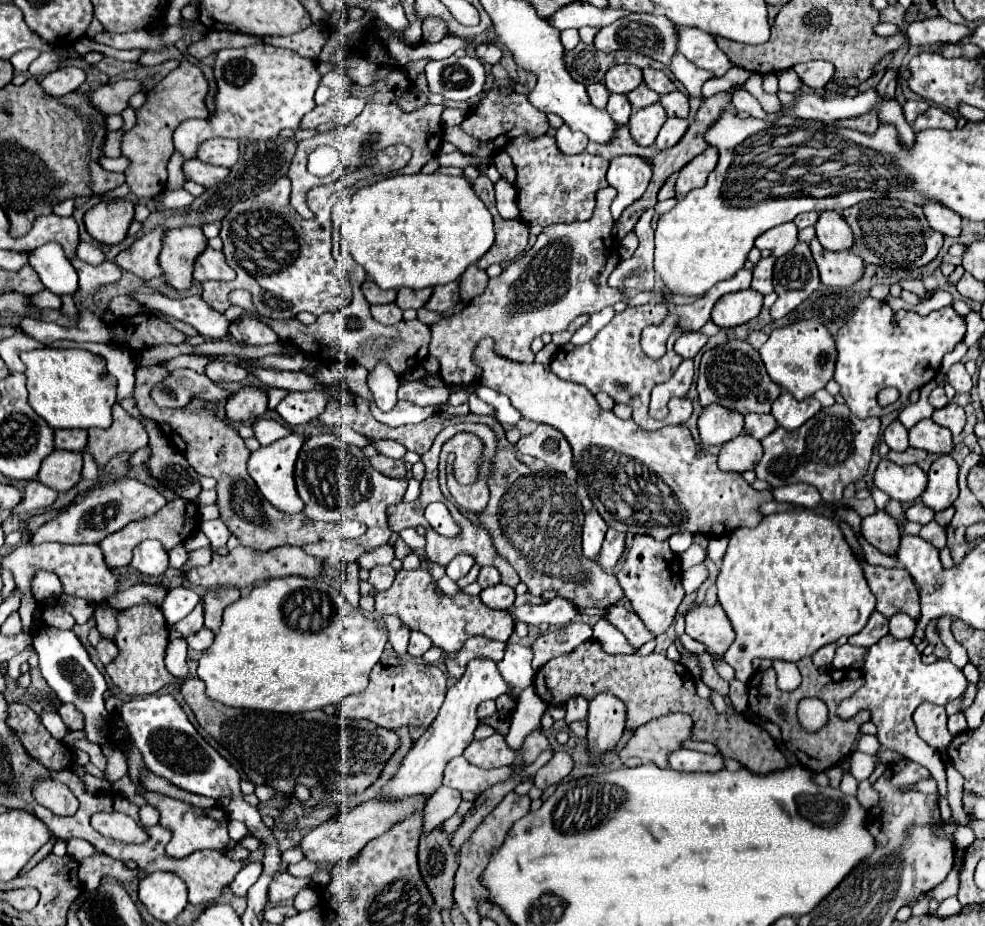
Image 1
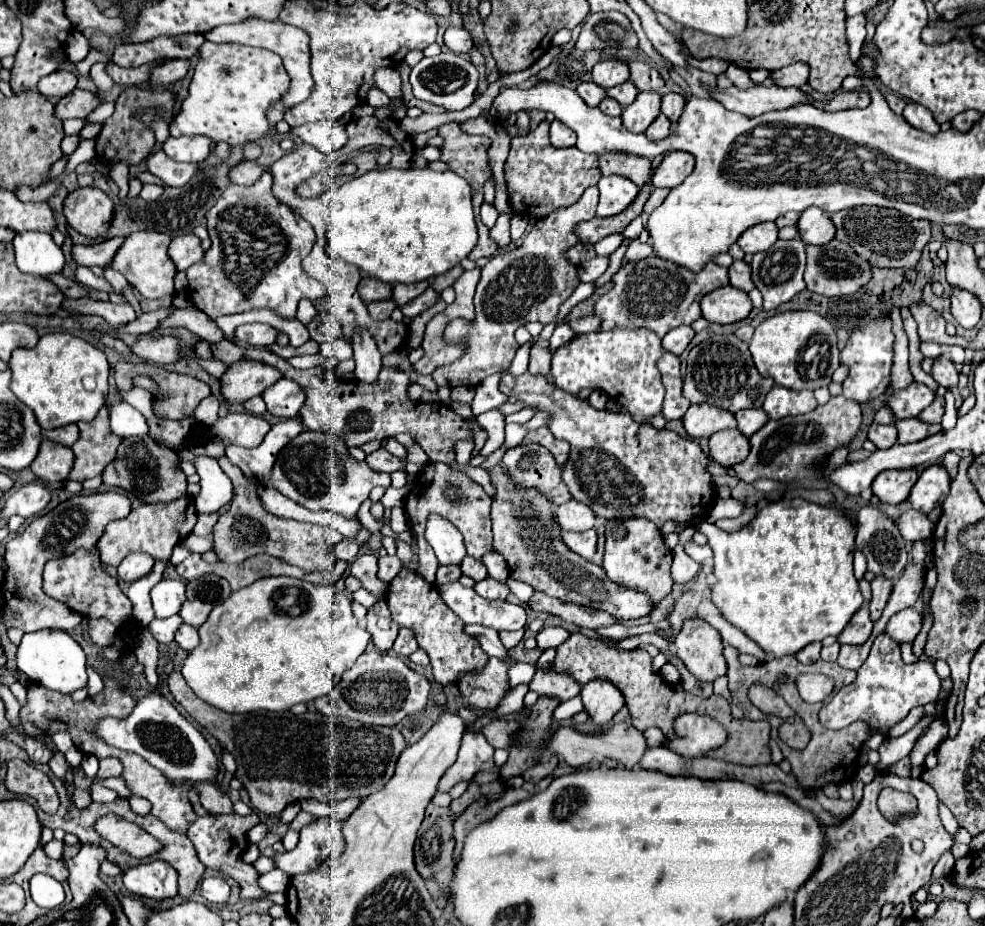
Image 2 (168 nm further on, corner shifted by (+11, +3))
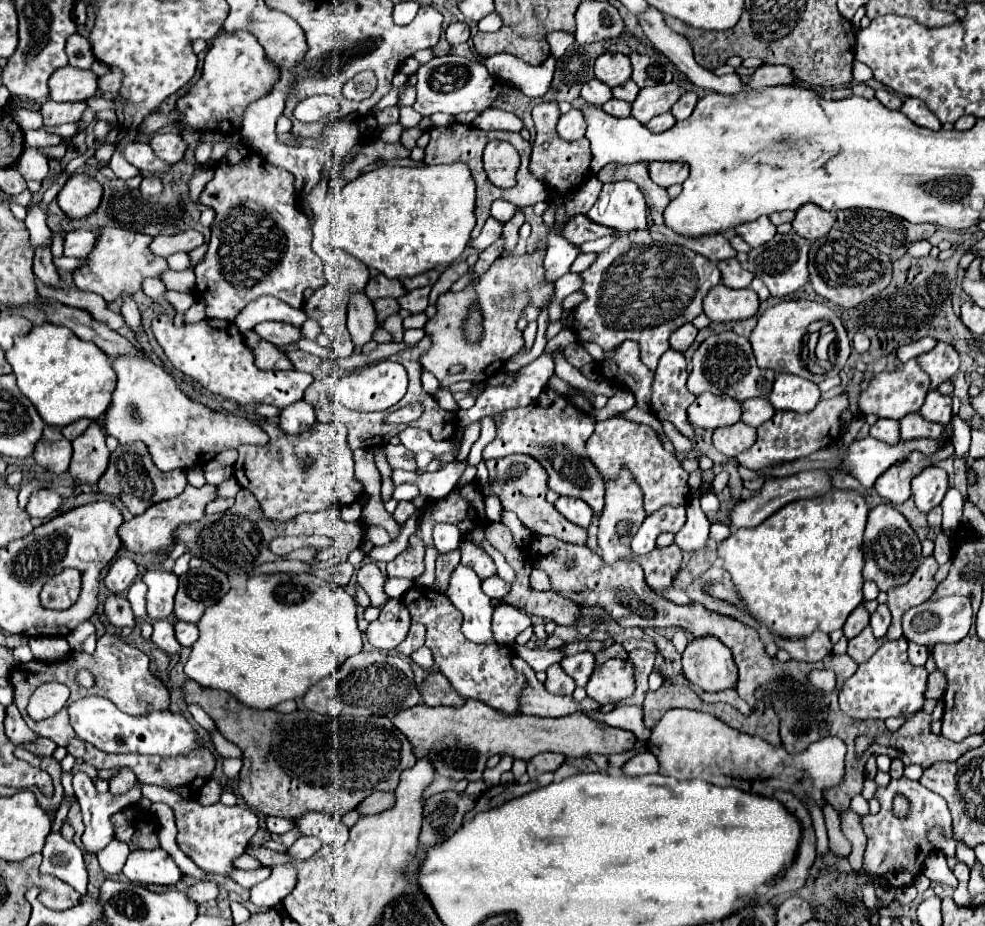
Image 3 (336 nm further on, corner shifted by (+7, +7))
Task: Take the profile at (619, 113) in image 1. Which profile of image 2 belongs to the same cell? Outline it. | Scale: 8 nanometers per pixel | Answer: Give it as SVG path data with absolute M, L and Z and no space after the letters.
M605 97L605 99L599 103L599 109L601 109L603 113L611 115L611 117L619 117L619 115L623 113L623 107L621 107L617 101L613 101L611 97Z

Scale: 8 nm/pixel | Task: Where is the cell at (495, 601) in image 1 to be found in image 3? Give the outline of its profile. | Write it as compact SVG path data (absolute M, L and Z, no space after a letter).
M493 575L493 577L485 579L481 587L483 587L483 593L485 593L487 597L491 597L491 599L503 599L503 597L509 593L511 583L503 581L499 575Z

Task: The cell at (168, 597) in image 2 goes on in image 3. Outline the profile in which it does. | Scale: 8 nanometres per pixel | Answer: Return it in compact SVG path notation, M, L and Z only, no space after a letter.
M147 571L143 575L143 581L145 585L149 587L147 591L147 613L153 621L157 619L167 619L171 613L173 613L173 599L175 599L175 593L177 593L177 585L179 585L179 579L175 573L171 571Z

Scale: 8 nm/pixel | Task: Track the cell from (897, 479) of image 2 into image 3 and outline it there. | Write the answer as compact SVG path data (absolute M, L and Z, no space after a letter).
M945 445L941 453L933 453L933 457L921 457L921 453L913 453L909 461L901 461L901 465L893 465L893 469L887 469L877 481L875 491L887 499L889 503L905 503L911 497L911 479L919 475L925 467L937 463L939 459L945 459L953 455L953 447Z

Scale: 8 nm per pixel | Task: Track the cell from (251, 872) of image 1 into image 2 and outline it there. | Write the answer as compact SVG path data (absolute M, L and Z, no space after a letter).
M209 877L201 881L201 897L209 903L227 903L229 899L229 891L231 887L227 885L227 881L223 877Z

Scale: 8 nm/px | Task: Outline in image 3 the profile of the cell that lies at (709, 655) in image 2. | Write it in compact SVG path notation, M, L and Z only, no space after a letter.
M695 637L683 651L685 677L705 691L735 687L737 665L731 651L717 637Z

